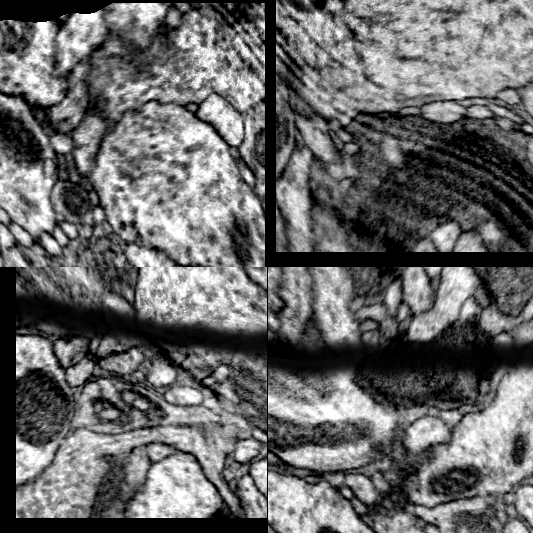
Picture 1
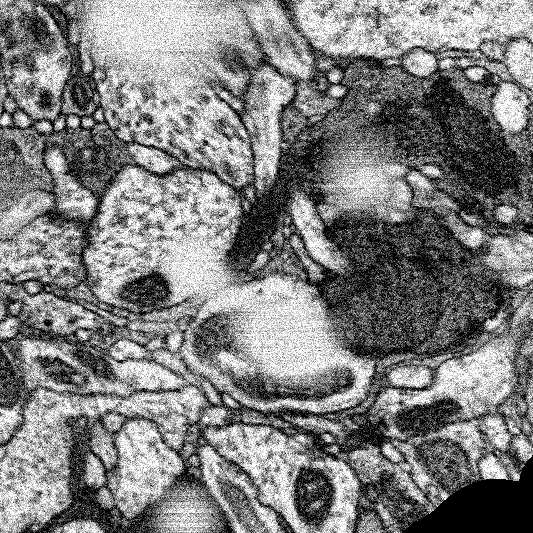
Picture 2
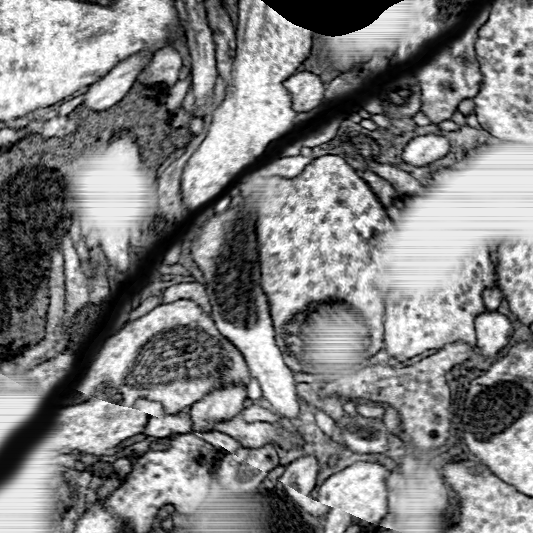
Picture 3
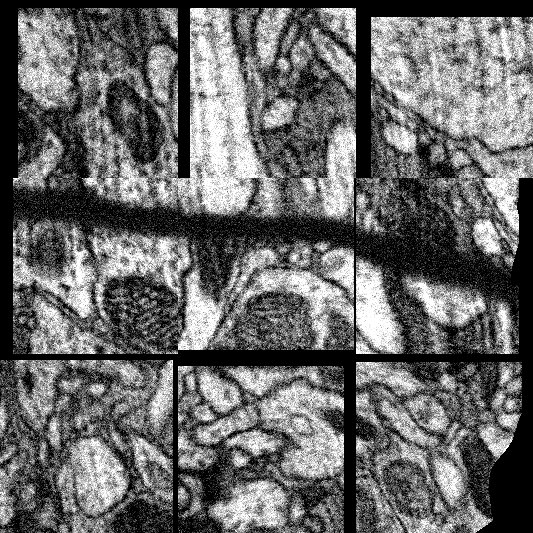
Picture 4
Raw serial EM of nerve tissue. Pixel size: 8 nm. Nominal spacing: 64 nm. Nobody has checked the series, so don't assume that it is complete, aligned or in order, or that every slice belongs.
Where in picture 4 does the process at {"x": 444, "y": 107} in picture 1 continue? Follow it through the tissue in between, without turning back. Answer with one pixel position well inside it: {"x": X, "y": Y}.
{"x": 335, "y": 57}

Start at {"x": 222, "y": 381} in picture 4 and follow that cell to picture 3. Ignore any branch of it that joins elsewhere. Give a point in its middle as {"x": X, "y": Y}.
{"x": 222, "y": 404}

